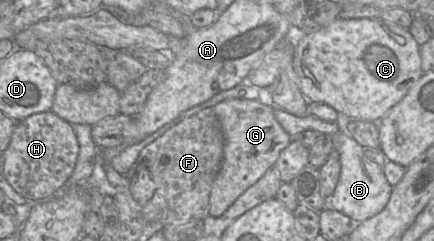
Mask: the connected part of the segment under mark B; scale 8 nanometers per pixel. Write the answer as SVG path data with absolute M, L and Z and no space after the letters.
M273 107L273 111L276 120L292 138L305 130L314 130L331 136L333 148L340 157L340 176L333 193L325 198L327 200L326 207L345 214L354 223L363 222L384 209L390 199L393 187L388 183L383 167L369 161L364 154L364 148L350 135L341 132L336 122L323 121L311 114L297 117L277 107Z

